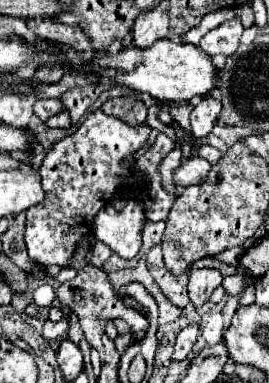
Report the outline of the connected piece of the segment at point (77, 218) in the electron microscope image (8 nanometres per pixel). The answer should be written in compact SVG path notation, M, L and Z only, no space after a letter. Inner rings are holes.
M96 110L88 114L74 134L52 146L38 170L46 198L26 210L28 220L24 240L32 264L40 268L50 264L58 264L60 268L70 266L80 242L92 234L92 220L98 210L110 204L112 198L124 190L126 194L132 192L142 202L146 220L166 220L176 194L164 190L158 168L168 152L176 148L176 142L158 134L158 140L140 154L140 150L148 144L148 134L150 128L144 124L134 128L114 116L102 114L102 110ZM126 160L132 162L124 166Z

